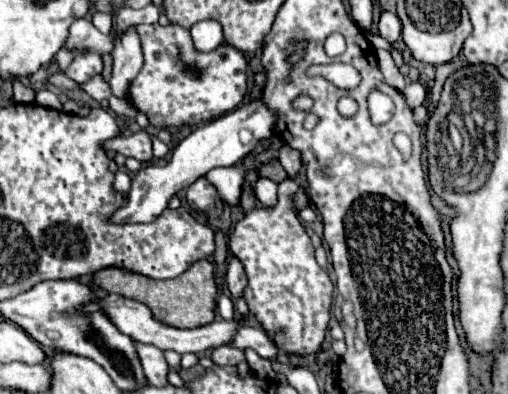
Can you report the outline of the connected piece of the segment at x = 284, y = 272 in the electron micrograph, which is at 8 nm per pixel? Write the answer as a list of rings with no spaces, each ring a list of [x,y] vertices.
[[[293,180],[279,184],[279,202],[273,208],[253,208],[229,232],[229,250],[243,262],[249,278],[245,300],[263,330],[275,340],[279,350],[291,354],[317,352],[323,344],[329,324],[329,308],[333,284],[327,272],[313,256],[311,238],[305,234],[301,220],[291,204],[291,194],[297,192]]]

